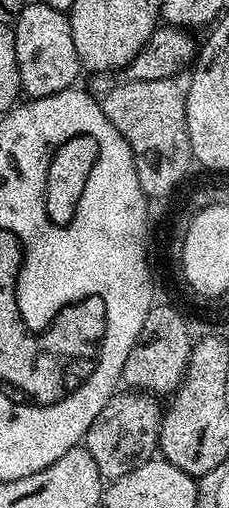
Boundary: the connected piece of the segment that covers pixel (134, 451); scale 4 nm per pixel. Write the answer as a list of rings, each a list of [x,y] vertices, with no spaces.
[[[144,392],[121,393],[114,393],[103,412],[91,420],[91,428],[87,428],[83,439],[85,450],[91,452],[91,460],[106,483],[119,480],[119,476],[127,476],[127,472],[135,472],[139,464],[152,460],[161,441],[163,412],[157,408],[158,399]]]

